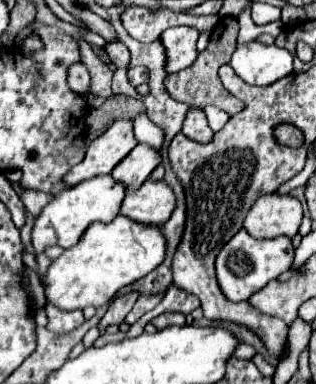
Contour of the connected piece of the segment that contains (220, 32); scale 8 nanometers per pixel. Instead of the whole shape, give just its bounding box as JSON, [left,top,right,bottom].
[165,16,243,116]

